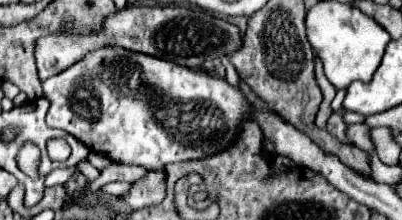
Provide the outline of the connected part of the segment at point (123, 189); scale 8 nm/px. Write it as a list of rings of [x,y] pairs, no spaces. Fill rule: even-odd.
[[[124,181],[113,182],[113,183],[109,183],[109,184],[102,186],[101,190],[104,193],[110,194],[112,196],[119,196],[121,194],[128,192],[128,190],[131,187],[131,184],[132,183],[124,182]]]

